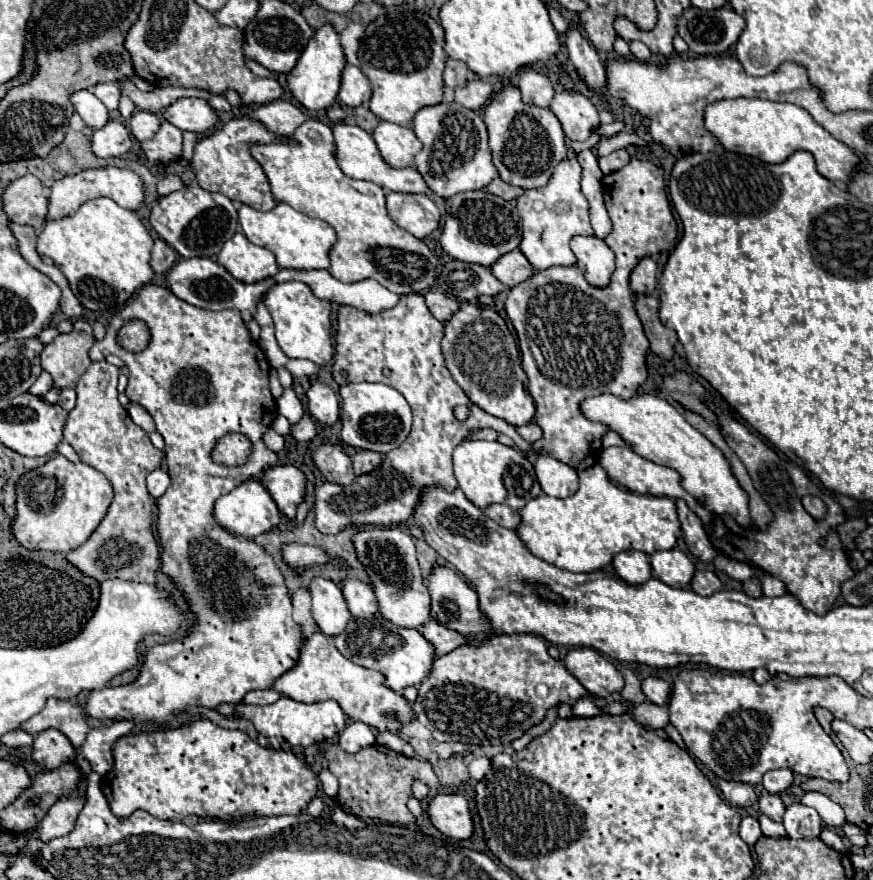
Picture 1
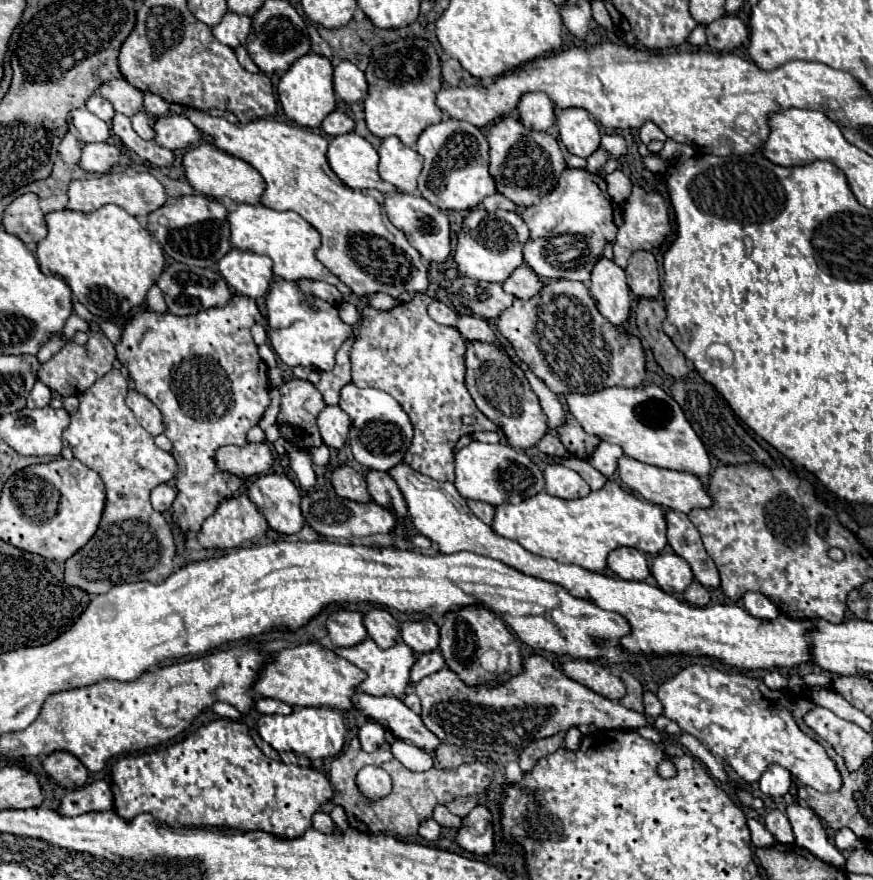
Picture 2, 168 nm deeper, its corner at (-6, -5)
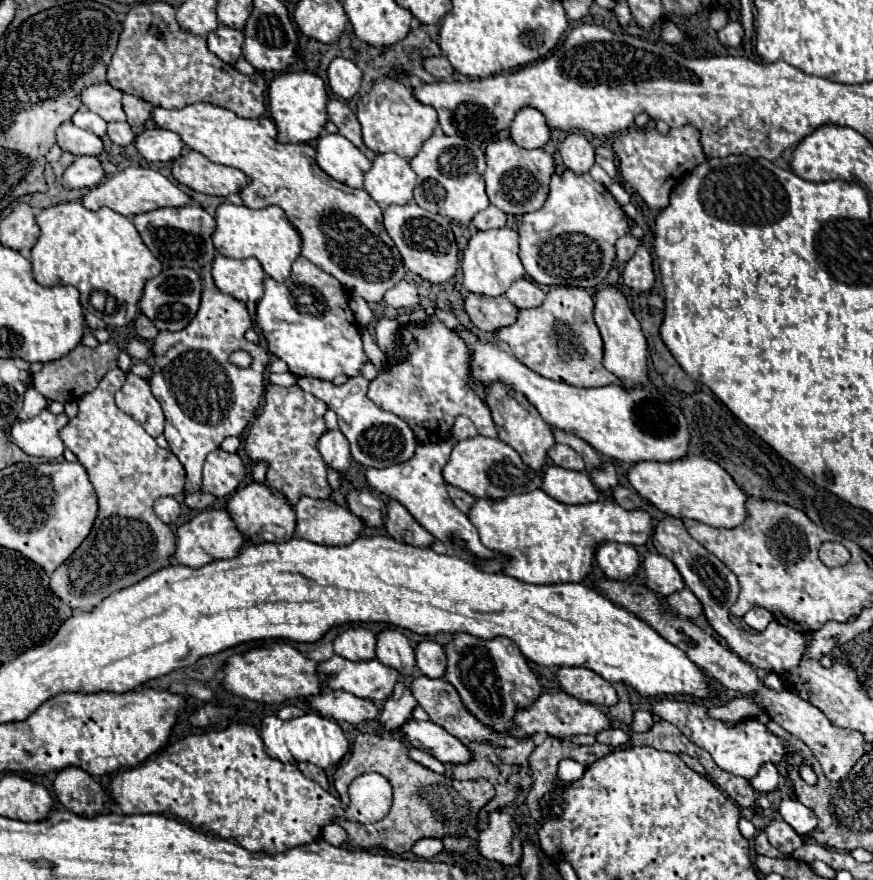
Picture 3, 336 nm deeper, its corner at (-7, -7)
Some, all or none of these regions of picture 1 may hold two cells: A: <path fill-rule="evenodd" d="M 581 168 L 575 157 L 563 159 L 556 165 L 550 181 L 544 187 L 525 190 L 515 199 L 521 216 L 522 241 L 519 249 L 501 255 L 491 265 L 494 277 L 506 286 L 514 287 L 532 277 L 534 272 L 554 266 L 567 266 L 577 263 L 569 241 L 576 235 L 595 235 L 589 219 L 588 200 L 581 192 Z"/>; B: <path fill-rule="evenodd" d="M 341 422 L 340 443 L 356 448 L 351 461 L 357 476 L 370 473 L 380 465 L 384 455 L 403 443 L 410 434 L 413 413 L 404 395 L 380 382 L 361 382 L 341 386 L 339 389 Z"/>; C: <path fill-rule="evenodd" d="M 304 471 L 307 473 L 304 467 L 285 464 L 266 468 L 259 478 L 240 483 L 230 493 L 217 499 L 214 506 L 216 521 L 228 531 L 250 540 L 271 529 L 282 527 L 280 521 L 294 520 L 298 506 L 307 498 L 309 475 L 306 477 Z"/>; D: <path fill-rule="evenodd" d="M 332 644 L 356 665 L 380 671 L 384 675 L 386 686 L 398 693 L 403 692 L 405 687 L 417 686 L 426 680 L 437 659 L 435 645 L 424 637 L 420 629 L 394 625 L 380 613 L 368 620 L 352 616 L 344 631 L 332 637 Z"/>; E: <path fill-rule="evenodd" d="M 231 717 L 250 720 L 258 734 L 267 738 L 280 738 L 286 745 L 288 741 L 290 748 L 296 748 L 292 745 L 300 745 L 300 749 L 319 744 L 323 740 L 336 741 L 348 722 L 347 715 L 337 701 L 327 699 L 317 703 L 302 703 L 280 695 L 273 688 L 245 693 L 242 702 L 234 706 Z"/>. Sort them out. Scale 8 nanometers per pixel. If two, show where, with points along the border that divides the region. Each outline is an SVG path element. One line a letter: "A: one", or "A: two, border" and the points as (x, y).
A: two, border (519, 247), (519, 250), (536, 270)
B: two, border (357, 449), (375, 450), (383, 455)
C: two, border (260, 477), (263, 486), (269, 492), (284, 519)
D: one
E: two, border (281, 695), (273, 702), (267, 704), (242, 702)

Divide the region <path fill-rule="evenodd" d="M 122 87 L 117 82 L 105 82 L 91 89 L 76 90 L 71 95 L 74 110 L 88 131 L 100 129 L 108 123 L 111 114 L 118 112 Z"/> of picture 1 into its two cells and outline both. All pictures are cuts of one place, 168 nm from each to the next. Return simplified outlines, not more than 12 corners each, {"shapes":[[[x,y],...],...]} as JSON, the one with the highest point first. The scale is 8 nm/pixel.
{"shapes":[[[105,82],[91,88],[110,114],[118,112],[122,87]],[[91,89],[71,95],[74,110],[90,132],[104,127],[111,114]]]}

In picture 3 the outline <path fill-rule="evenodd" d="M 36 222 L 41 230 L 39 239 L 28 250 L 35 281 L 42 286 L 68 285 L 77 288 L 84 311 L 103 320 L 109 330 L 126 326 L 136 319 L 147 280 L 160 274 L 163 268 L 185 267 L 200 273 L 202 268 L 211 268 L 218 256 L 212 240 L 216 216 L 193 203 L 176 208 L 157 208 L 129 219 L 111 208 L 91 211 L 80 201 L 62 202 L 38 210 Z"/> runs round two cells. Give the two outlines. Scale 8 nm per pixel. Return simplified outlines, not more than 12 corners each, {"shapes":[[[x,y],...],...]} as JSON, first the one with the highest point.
{"shapes":[[[38,210],[38,284],[77,288],[109,330],[163,267],[132,219]],[[189,203],[132,222],[163,268],[200,273],[218,256],[216,216]]]}

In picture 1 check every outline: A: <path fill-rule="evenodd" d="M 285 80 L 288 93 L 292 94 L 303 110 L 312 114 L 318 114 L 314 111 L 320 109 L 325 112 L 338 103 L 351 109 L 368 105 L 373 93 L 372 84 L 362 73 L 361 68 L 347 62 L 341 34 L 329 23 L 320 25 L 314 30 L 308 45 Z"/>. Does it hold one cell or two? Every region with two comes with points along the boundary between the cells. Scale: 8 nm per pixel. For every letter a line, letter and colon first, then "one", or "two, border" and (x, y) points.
A: two, border (347, 62), (341, 73), (341, 81), (337, 92), (338, 102)

